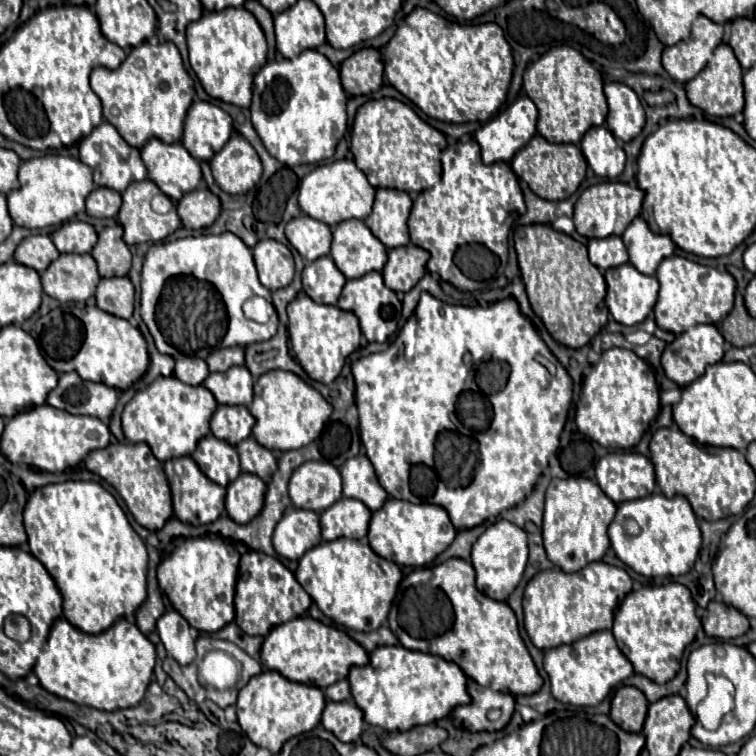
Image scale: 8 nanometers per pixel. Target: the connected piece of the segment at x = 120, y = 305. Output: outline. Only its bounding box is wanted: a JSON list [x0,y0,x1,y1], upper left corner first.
[98,277,134,319]

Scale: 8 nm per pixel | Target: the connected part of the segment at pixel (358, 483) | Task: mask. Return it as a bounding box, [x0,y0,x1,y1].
[340,455,388,511]

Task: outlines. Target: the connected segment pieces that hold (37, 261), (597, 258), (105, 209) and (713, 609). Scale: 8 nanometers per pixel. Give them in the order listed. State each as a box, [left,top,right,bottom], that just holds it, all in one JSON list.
[[14,235,60,273],[588,235,628,269],[86,187,122,217],[702,601,750,641]]

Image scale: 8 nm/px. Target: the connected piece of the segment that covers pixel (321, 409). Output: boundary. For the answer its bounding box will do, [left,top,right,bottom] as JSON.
[248,371,332,449]

